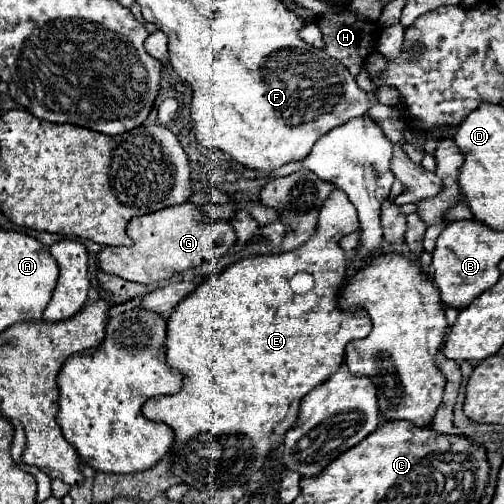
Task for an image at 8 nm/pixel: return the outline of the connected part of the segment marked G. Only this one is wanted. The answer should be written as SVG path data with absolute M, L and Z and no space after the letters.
M191 203L171 205L155 213L135 217L127 223L127 235L133 239L131 247L103 247L97 253L97 265L105 273L117 275L127 281L155 283L171 279L185 269L199 267L203 261L213 261L223 257L235 243L235 231L231 223L203 225L201 211Z

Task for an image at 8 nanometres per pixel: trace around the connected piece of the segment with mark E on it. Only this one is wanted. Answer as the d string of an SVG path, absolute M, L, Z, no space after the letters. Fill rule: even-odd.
M337 189L335 193L331 193L331 197L327 197L327 201L323 203L323 209L319 211L319 219L323 219L323 225L317 225L317 231L315 231L315 237L311 237L311 241L307 241L305 245L301 245L299 249L319 249L317 255L313 253L313 257L309 259L301 259L299 257L299 249L293 249L289 253L281 253L281 255L263 255L263 257L251 257L251 259L245 259L245 261L239 261L235 265L231 265L229 269L225 269L217 279L211 279L211 281L205 281L201 283L191 295L187 295L171 313L169 317L169 323L167 323L167 365L169 367L175 367L183 373L183 389L175 395L167 395L167 397L155 397L155 399L149 399L145 405L143 405L143 415L149 419L149 421L155 421L155 423L167 423L167 427L173 429L175 433L175 441L173 441L173 447L171 447L171 465L173 465L173 473L181 479L181 483L189 485L191 489L201 489L201 491L217 491L217 489L225 489L225 487L231 487L231 485L243 485L249 481L249 477L253 473L257 473L267 457L271 455L271 451L275 451L281 443L283 443L283 437L287 433L287 429L291 429L291 425L295 425L295 419L299 417L299 403L301 399L317 385L321 385L331 373L335 373L341 363L343 363L343 357L345 357L345 347L349 341L353 339L363 339L369 335L371 331L371 321L369 317L363 313L363 311L357 311L357 313L345 313L345 311L339 311L337 309L337 295L339 295L339 289L341 285L345 283L347 279L347 263L345 263L345 257L343 257L343 249L339 247L339 239L331 237L329 233L353 233L359 225L359 217L357 217L357 209L351 205L351 201L347 199L347 195ZM297 271L307 271L313 275L315 279L315 285L309 293L305 295L297 295L291 291L289 287L289 279L291 275L295 275Z

